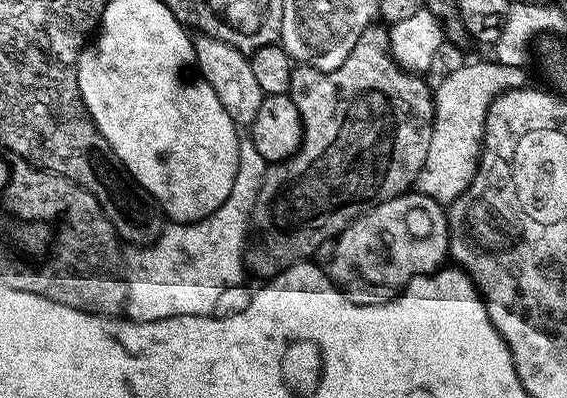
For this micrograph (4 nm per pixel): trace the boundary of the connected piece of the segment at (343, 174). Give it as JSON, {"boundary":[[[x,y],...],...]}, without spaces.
{"boundary":[[[372,24],[361,32],[357,44],[353,44],[353,52],[345,56],[345,60],[337,68],[332,70],[318,70],[312,66],[296,65],[289,91],[293,104],[303,121],[303,142],[298,152],[283,162],[272,162],[268,165],[263,183],[259,189],[259,195],[255,201],[255,208],[251,211],[251,226],[253,237],[249,242],[249,249],[245,254],[245,266],[259,277],[259,280],[270,280],[280,270],[294,266],[295,263],[304,260],[311,260],[318,255],[319,249],[328,245],[332,240],[338,238],[339,233],[353,220],[357,220],[366,210],[371,210],[377,204],[385,200],[395,198],[398,194],[406,194],[419,181],[419,173],[429,156],[429,140],[433,140],[433,124],[435,123],[435,100],[432,87],[427,87],[422,82],[420,75],[415,72],[408,72],[399,65],[391,56],[389,49],[389,34],[382,25]]]}

